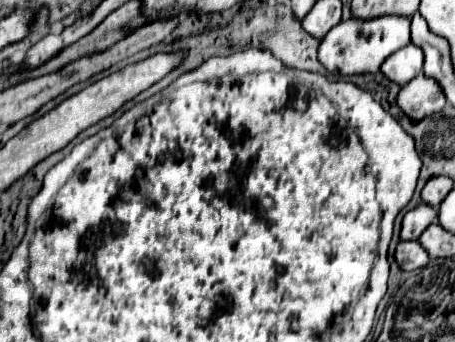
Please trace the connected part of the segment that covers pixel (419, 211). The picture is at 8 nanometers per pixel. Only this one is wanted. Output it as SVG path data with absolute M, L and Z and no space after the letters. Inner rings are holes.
M427 203L417 205L413 211L409 211L403 217L403 227L401 227L401 239L419 239L421 233L437 219L437 209L433 209Z

